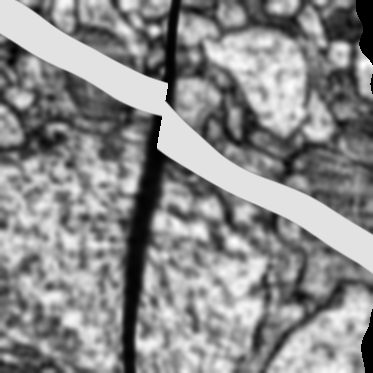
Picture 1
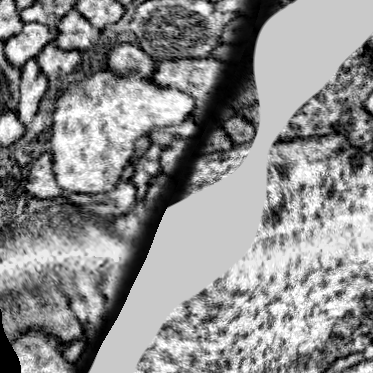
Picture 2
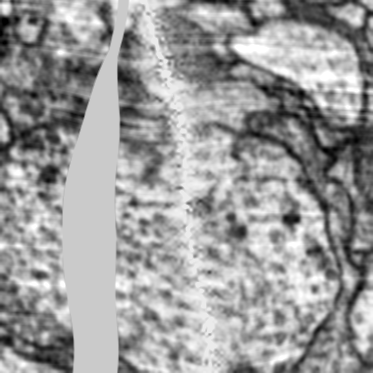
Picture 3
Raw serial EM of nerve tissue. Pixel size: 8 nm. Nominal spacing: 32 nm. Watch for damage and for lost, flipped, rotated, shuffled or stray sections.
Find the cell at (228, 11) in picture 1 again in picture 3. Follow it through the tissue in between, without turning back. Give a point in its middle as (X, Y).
(263, 5)

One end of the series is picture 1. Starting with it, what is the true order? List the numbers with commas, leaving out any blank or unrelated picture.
1, 2, 3

